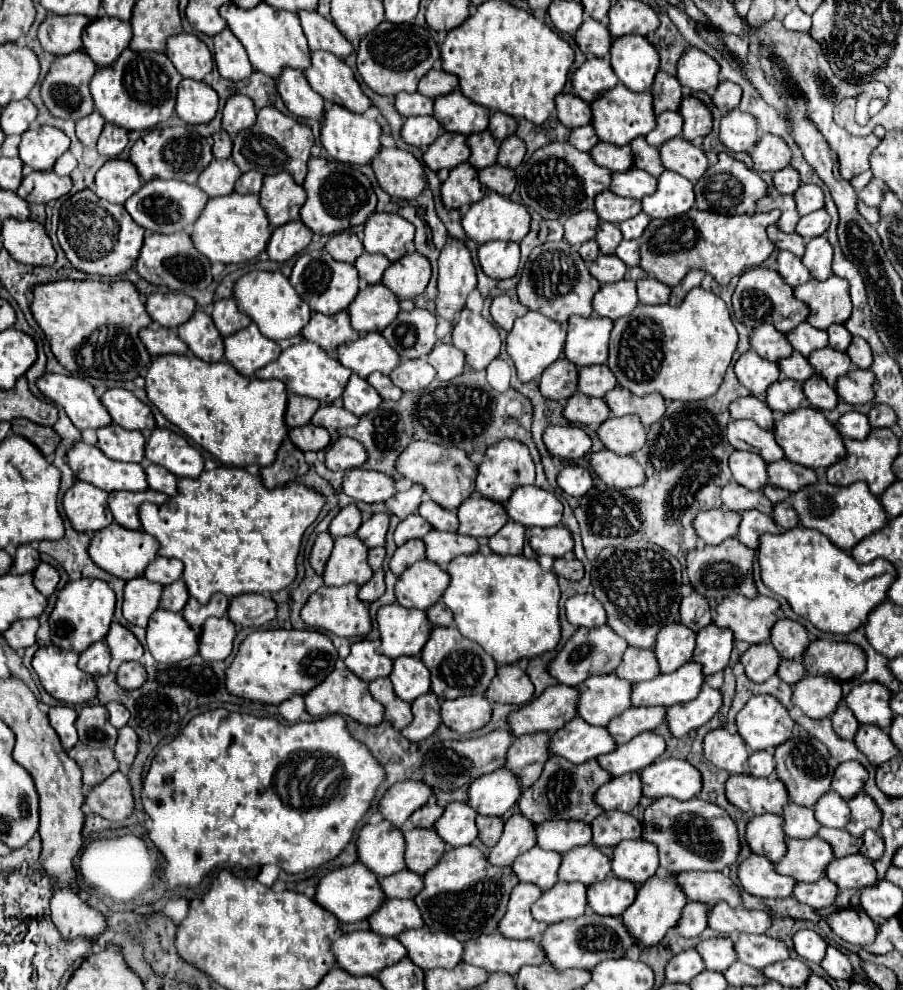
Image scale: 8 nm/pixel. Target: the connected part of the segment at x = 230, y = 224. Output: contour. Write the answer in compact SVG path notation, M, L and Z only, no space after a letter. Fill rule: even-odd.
M232 192L228 196L210 198L206 202L206 208L194 222L192 242L210 262L238 264L256 258L266 248L270 234L270 224L264 208L258 202L258 196L244 196Z

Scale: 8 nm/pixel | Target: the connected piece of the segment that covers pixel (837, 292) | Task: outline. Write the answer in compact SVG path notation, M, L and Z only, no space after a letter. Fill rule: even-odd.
M834 274L822 282L810 278L806 284L794 288L794 296L808 306L808 322L820 330L836 322L844 324L852 314L848 282Z

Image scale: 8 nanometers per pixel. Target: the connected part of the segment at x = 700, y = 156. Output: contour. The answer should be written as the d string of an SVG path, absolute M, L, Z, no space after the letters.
M680 136L660 146L660 160L666 170L676 172L690 182L702 178L708 168L708 158L704 156L704 150L686 142Z

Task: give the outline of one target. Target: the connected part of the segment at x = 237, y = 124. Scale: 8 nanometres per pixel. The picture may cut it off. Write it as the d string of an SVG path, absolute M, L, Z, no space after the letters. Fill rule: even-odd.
M232 94L228 98L222 114L224 114L222 128L230 136L236 136L240 130L246 130L256 122L254 102L246 94Z

